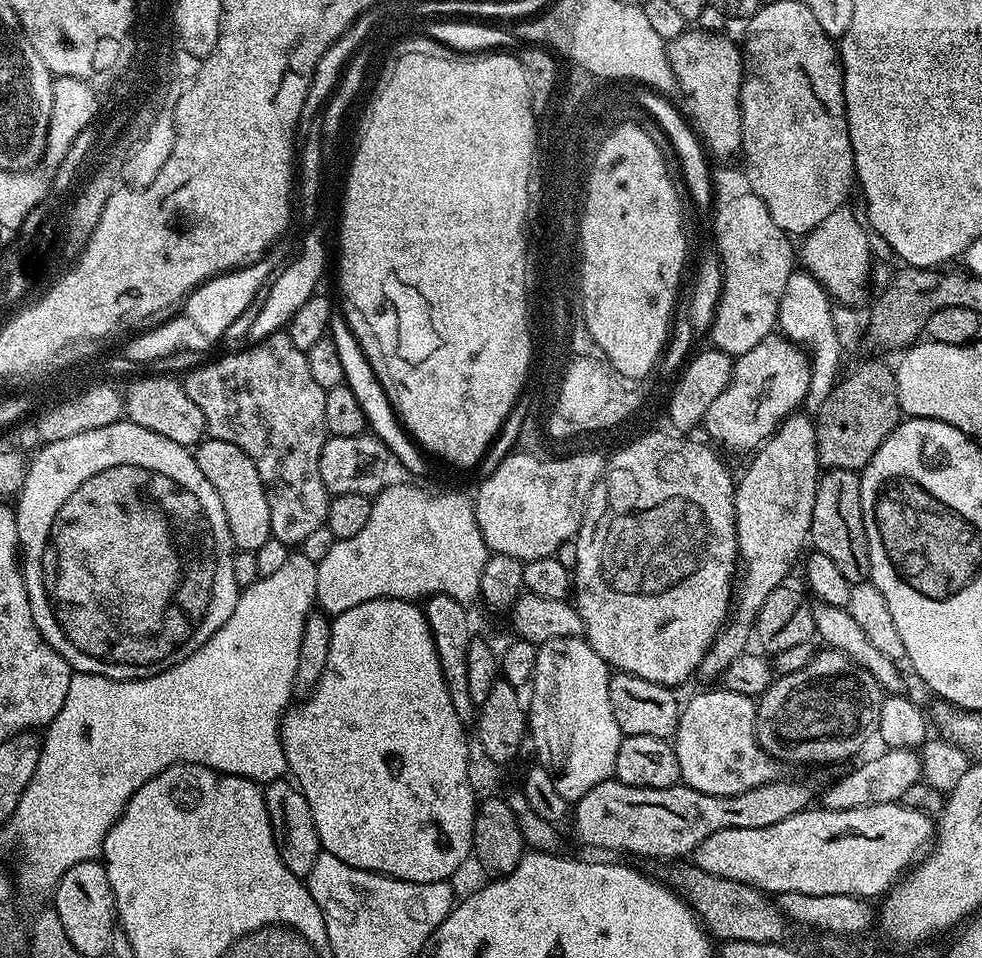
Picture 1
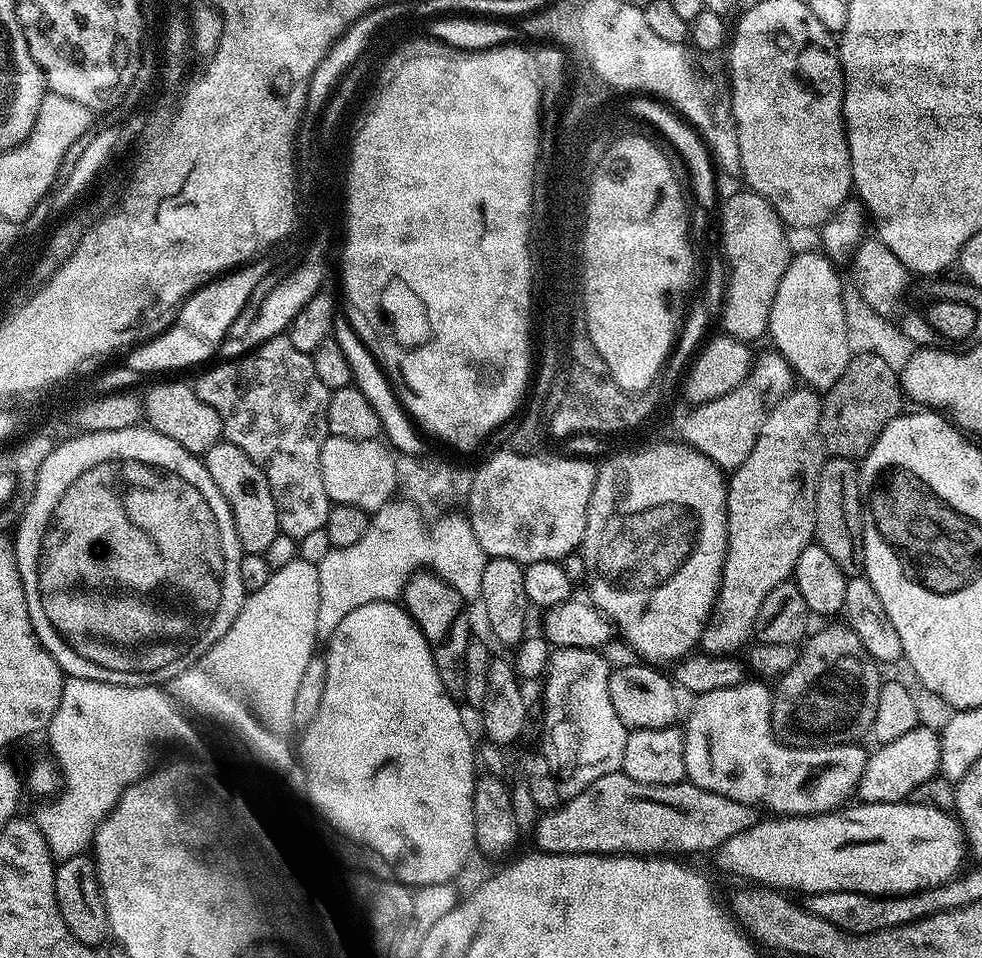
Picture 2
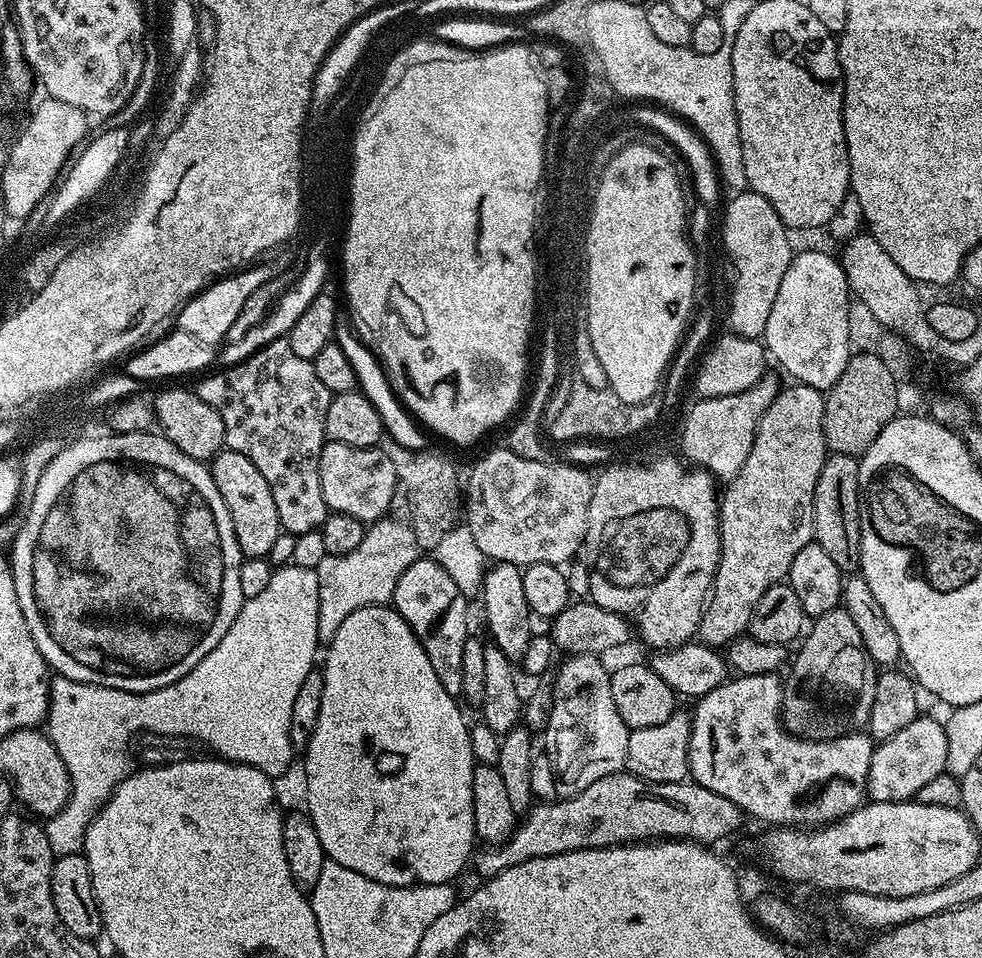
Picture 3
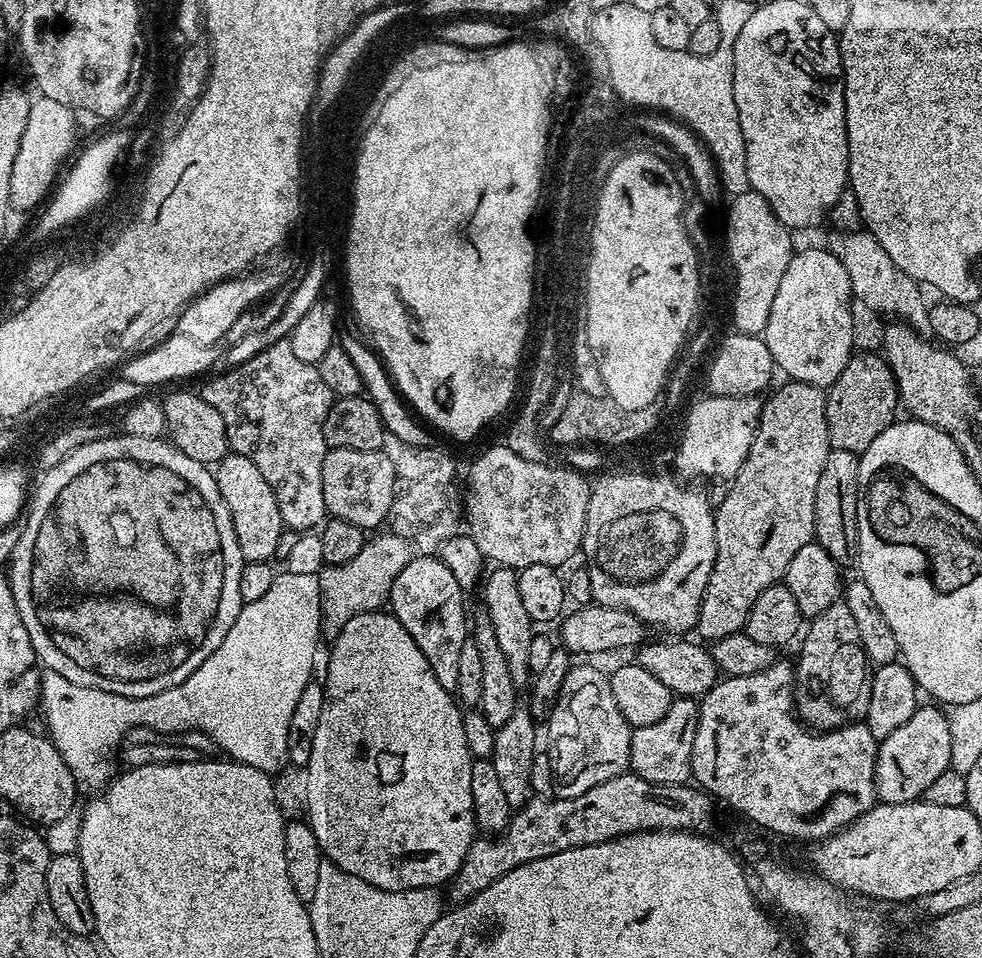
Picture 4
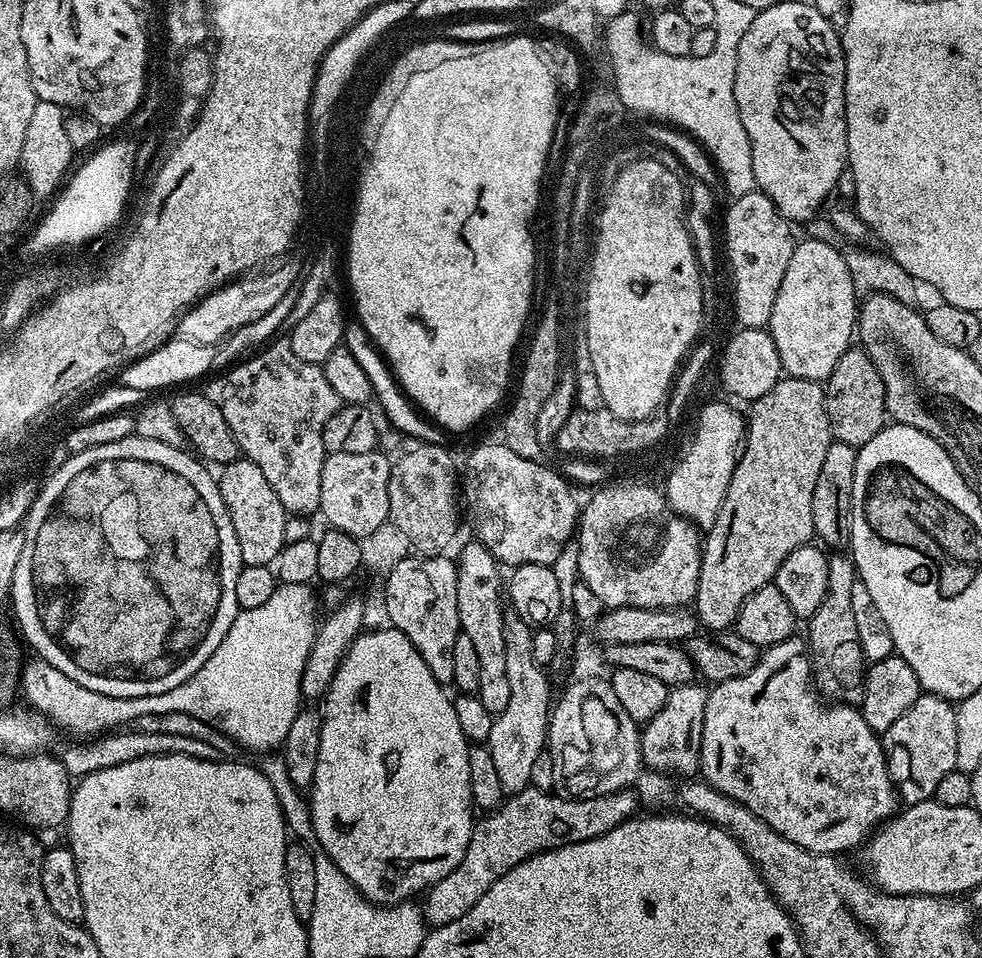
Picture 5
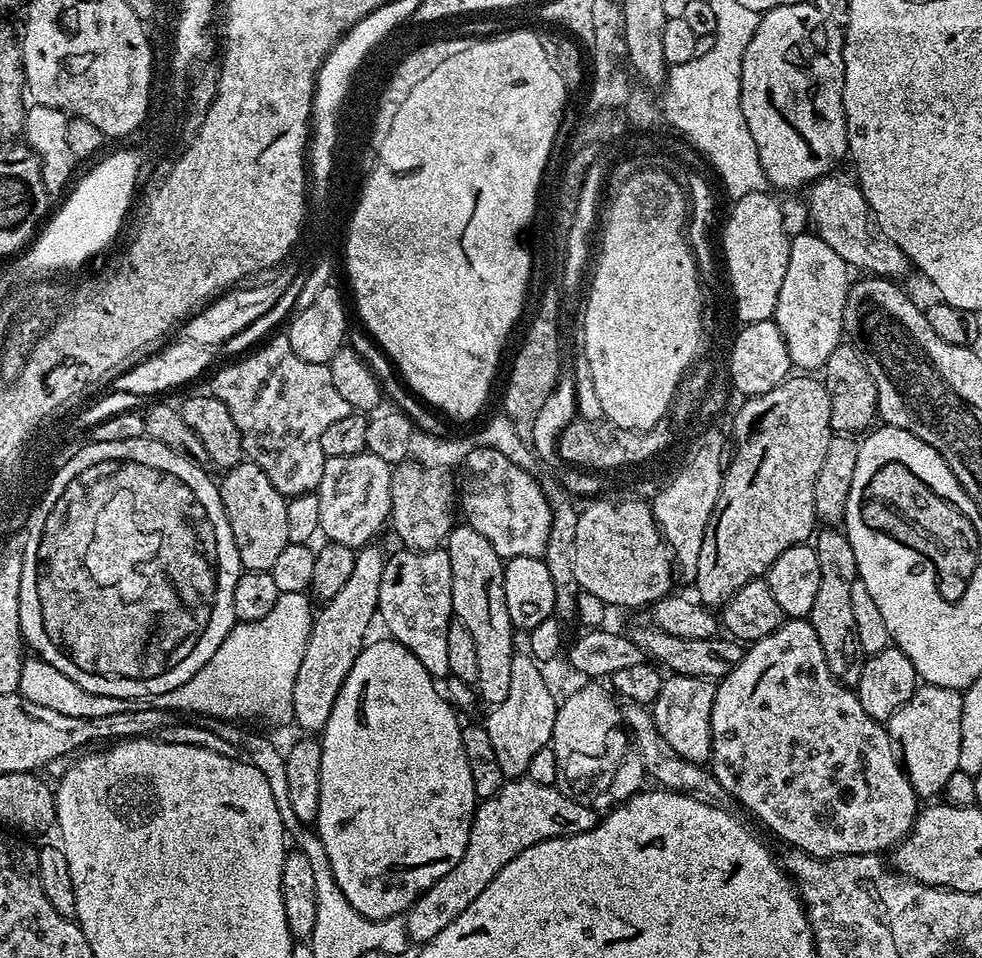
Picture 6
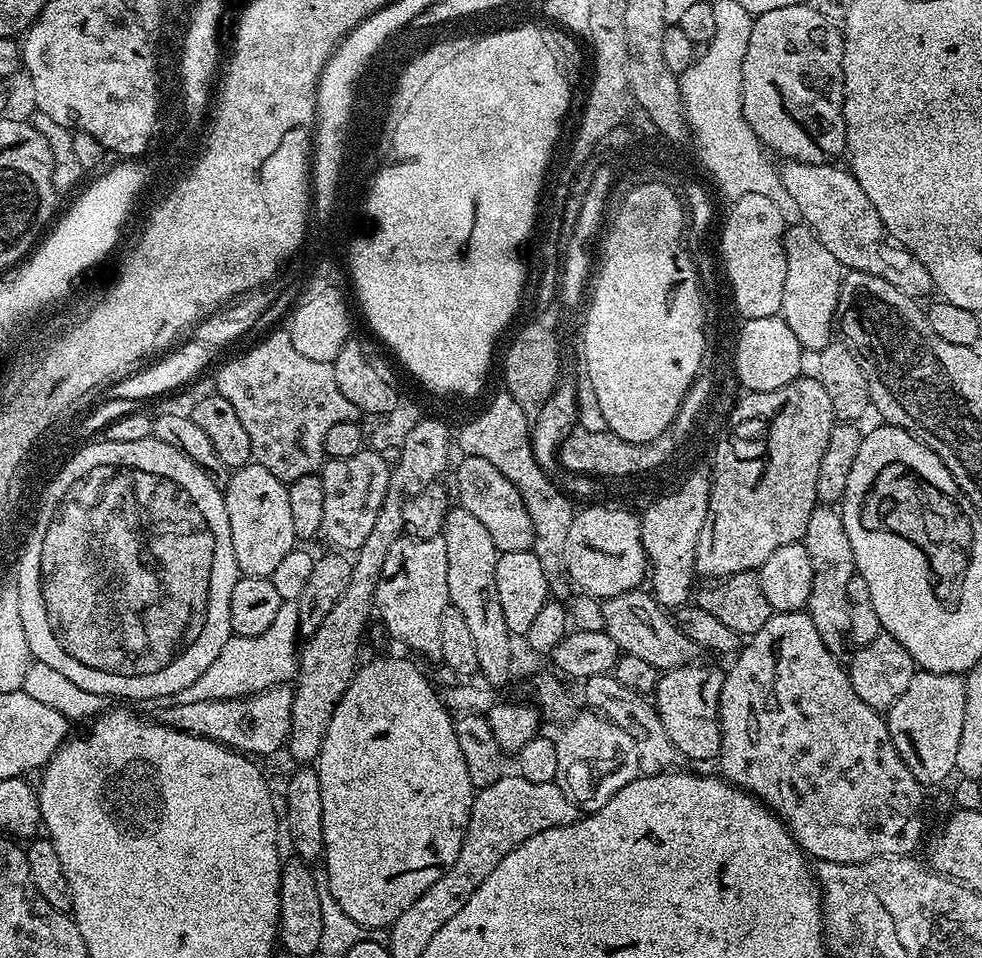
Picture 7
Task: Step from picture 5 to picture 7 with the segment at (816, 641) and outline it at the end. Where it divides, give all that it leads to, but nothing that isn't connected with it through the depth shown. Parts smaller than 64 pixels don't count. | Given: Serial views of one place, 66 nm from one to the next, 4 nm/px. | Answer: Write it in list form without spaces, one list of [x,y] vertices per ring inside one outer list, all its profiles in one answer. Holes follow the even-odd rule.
[[[817,506],[810,514],[810,522],[806,522],[806,534],[802,543],[814,566],[814,586],[810,586],[807,614],[818,629],[822,642],[826,642],[826,650],[830,650],[838,658],[847,657],[852,635],[846,586],[850,586],[850,578],[857,575],[857,570],[843,515],[835,507]]]

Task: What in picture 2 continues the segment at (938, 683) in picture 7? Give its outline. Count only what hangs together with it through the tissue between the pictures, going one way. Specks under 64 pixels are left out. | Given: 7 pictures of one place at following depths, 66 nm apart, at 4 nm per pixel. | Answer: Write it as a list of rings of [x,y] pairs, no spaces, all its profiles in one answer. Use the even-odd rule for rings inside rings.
[[[918,726],[889,744],[881,744],[869,755],[855,795],[865,804],[898,804],[907,801],[914,786],[922,786],[940,771],[940,738],[935,731]]]

